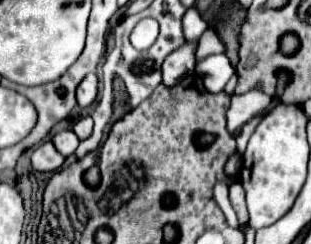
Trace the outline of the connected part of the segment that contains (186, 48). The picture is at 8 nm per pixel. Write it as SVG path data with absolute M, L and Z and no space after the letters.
M184 43L180 49L172 51L162 63L162 83L166 87L174 87L178 79L194 73L196 61L196 43Z

